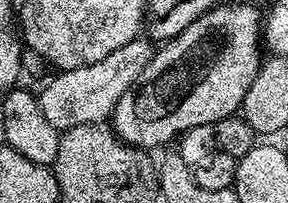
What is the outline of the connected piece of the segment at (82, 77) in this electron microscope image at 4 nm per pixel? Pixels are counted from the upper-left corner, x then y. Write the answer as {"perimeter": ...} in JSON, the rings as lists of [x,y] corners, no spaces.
{"perimeter":[[[136,37],[121,49],[113,49],[109,57],[93,61],[93,65],[55,73],[48,81],[47,88],[43,92],[41,90],[38,92],[41,113],[45,113],[49,125],[53,125],[60,133],[71,130],[74,126],[110,120],[117,101],[121,101],[125,92],[130,91],[131,86],[141,77],[145,65],[149,65],[152,54],[152,40],[147,37]]]}

